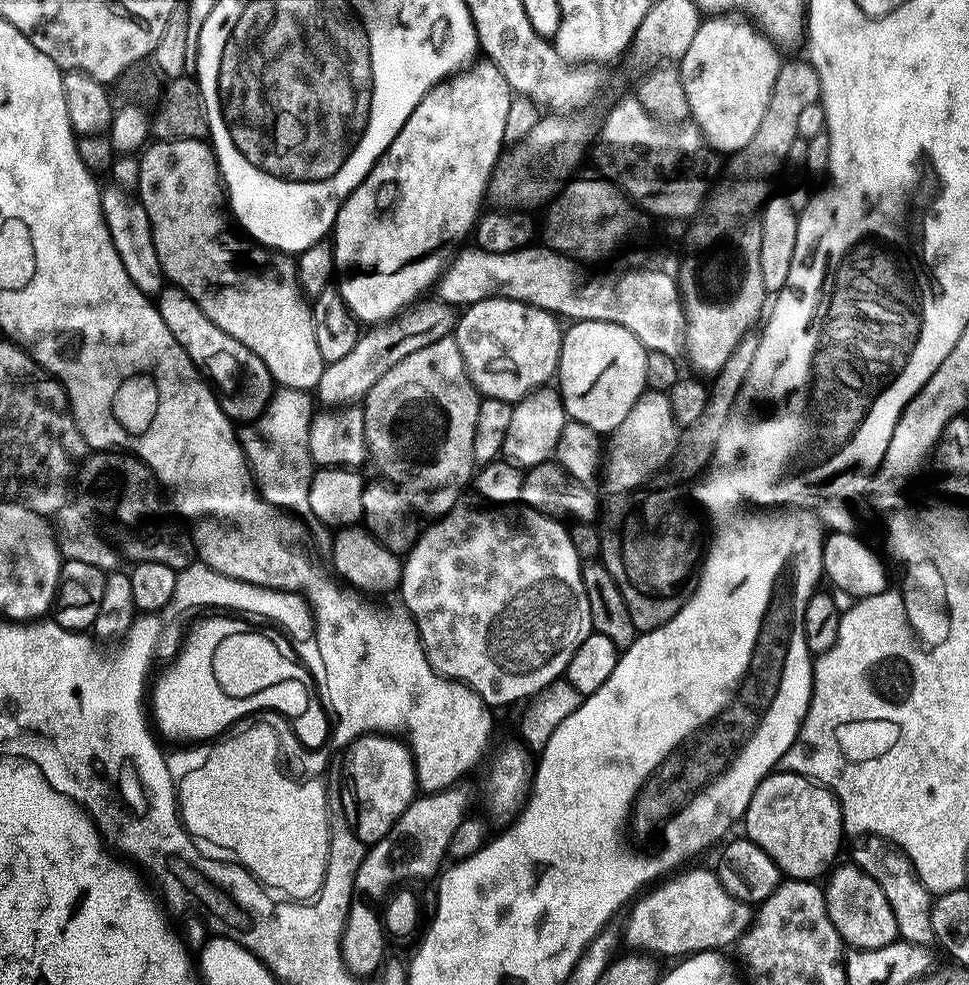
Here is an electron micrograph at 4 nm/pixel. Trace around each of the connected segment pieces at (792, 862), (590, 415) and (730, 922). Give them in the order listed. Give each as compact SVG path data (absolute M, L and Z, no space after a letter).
M787 770L773 771L754 790L750 806L744 812L743 835L753 842L777 864L785 877L793 880L815 881L822 872L827 873L840 852L840 839L846 836L840 804L829 788Z
M578 320L569 323L562 332L564 341L560 347L560 366L558 369L558 391L561 400L564 401L564 414L569 421L577 424L585 424L594 429L595 432L601 434L610 434L622 422L622 418L626 418L626 414L630 414L630 410L634 406L634 402L638 402L638 398L646 391L648 383L648 366L650 363L650 356L639 340L628 329L624 329L621 325L611 324L609 321L582 321Z
M696 868L693 872L683 872L676 874L681 874L681 876L673 875L663 882L657 883L655 887L645 891L631 905L631 908L633 907L632 913L629 914L628 921L624 924L624 940L632 947L629 949L640 954L653 952L656 956L687 958L697 952L724 950L727 944L735 945L740 937L747 932L754 919L753 909L749 905L743 904L738 898L731 896L722 886L722 882L717 878L715 871L708 869L707 872L704 868Z

